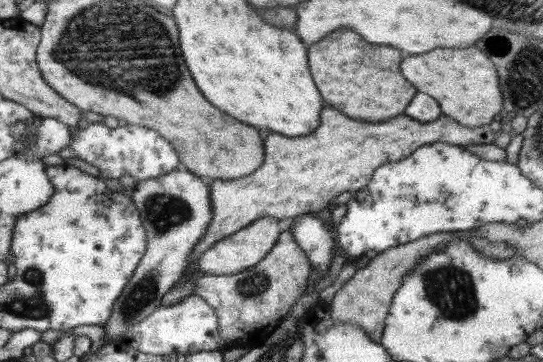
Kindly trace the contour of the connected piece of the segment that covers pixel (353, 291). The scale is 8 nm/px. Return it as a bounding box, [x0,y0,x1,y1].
[330,232,459,344]

